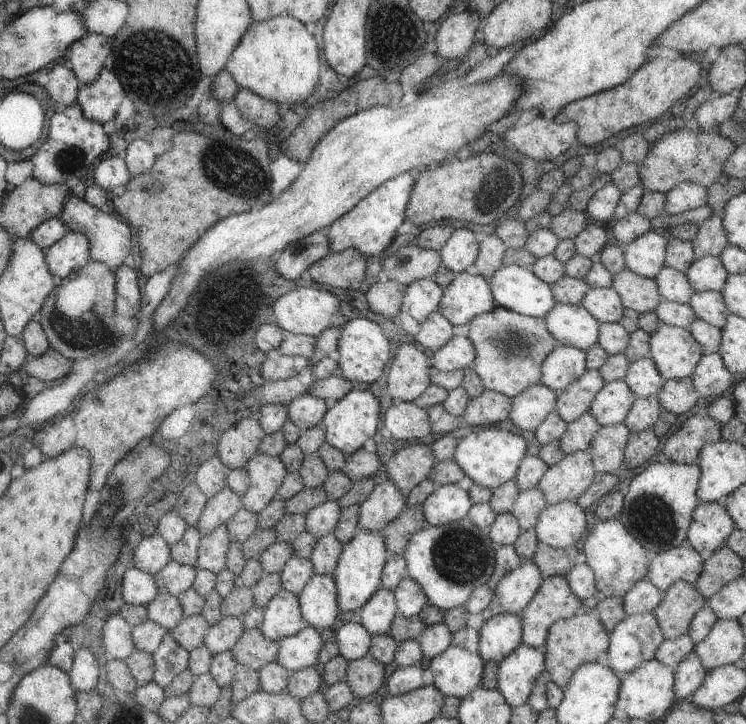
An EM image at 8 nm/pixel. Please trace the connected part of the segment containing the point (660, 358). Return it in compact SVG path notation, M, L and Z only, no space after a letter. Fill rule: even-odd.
M663 323L648 334L648 354L665 380L689 377L703 355L685 328Z

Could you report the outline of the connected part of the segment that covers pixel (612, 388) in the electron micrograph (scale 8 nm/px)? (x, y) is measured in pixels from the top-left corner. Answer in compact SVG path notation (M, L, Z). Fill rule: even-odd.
M617 379L604 383L601 390L598 390L593 397L588 411L598 425L616 425L623 422L635 399L636 396L629 390L625 382Z

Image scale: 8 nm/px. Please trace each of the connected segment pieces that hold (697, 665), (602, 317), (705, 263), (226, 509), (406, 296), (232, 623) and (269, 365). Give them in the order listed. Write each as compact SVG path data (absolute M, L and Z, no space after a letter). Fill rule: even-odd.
M688 652L674 667L673 692L677 704L684 704L688 696L701 684L706 670L694 652Z
M609 286L589 287L579 301L589 314L599 323L618 323L623 307L617 293Z
M711 255L696 257L684 270L684 273L689 286L695 292L720 291L728 275L718 256Z
M223 487L205 501L194 527L200 535L209 534L214 528L224 525L239 508L241 508L241 497Z
M430 277L410 282L400 300L400 311L406 312L420 323L436 310L443 289Z
M221 617L209 626L203 635L202 645L212 655L228 651L239 640L244 629L240 617Z
M269 351L265 360L259 365L258 371L267 381L285 380L294 377L300 370L308 366L308 360L300 356L282 355Z

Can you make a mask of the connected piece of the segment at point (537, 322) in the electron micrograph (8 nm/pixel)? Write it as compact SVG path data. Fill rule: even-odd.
M495 305L487 313L477 314L471 322L452 327L452 333L466 336L473 343L475 358L467 369L477 374L485 389L509 398L538 382L542 360L557 345L546 331L542 317L525 317Z

